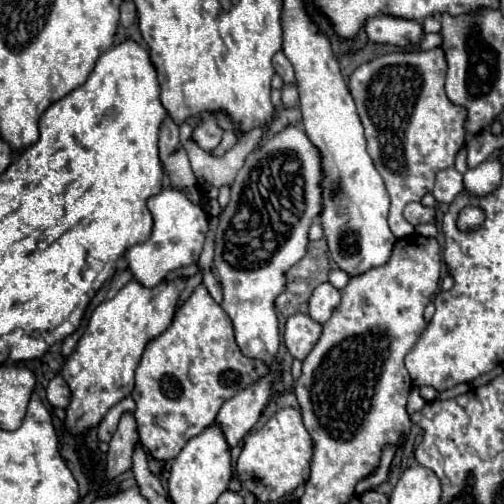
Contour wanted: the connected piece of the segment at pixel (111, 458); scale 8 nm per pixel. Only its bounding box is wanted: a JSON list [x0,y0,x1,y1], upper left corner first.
[105,413,139,481]

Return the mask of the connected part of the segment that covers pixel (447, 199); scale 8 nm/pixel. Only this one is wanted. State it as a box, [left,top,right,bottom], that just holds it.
[433,167,465,203]

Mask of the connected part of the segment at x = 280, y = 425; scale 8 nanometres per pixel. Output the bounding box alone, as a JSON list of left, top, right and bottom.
[237,407,313,503]

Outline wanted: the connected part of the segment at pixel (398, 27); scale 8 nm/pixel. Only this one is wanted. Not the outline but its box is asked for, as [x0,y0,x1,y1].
[365,15,423,47]

